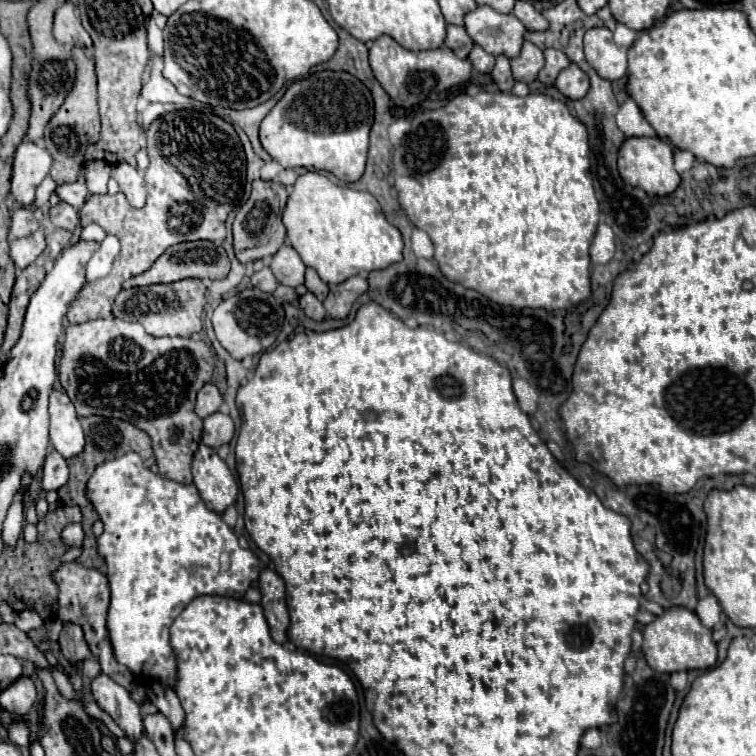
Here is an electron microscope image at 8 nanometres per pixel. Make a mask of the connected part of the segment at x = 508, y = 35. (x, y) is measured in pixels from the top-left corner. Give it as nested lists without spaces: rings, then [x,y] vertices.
[[[482,5],[466,15],[466,31],[490,55],[506,55],[512,59],[520,55],[526,27],[512,13],[502,15]]]

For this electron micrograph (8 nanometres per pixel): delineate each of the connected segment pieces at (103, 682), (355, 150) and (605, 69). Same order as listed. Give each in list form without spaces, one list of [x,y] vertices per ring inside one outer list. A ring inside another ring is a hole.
[[[100,673],[92,681],[90,687],[92,687],[92,697],[96,699],[98,707],[102,711],[106,711],[118,723],[118,727],[124,731],[126,739],[134,745],[144,735],[138,703],[130,697],[130,693],[124,687],[120,687],[116,681],[108,679],[108,675]]]
[[[320,71],[294,81],[260,125],[264,151],[286,169],[306,167],[330,171],[344,183],[364,175],[368,157],[368,133],[374,123],[374,99],[370,89],[350,73]]]
[[[606,27],[590,29],[584,35],[584,53],[586,61],[602,79],[616,81],[622,79],[628,71],[626,47],[618,47],[612,39],[612,31]]]

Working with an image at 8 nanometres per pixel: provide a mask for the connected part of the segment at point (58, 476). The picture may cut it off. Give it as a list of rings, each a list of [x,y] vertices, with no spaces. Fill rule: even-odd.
[[[48,451],[46,461],[44,461],[44,477],[42,477],[42,487],[44,491],[58,491],[68,483],[68,465],[66,459],[58,451]]]

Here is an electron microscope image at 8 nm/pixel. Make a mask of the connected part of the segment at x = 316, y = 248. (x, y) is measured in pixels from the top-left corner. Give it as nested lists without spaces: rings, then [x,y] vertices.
[[[308,171],[296,179],[282,221],[290,245],[298,251],[304,265],[316,269],[328,285],[384,269],[402,259],[402,233],[386,219],[376,197],[366,191],[340,187],[316,171]]]

